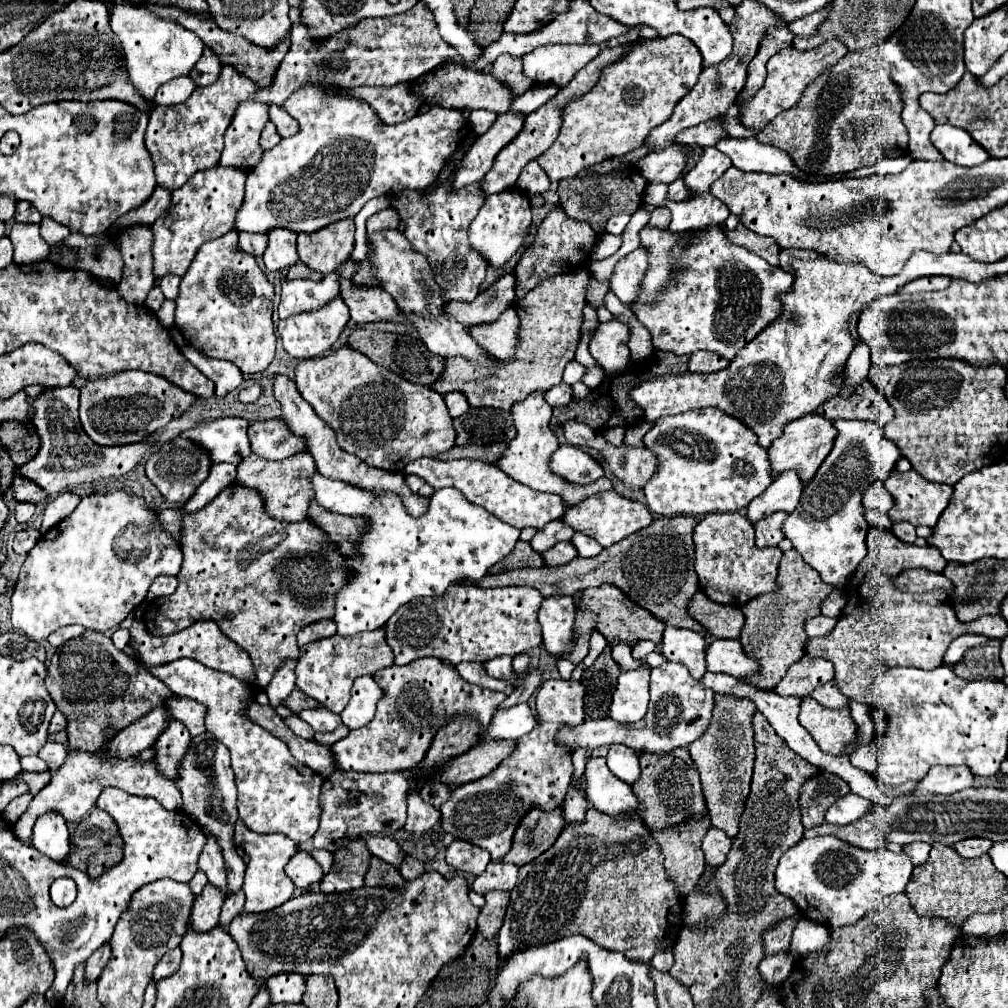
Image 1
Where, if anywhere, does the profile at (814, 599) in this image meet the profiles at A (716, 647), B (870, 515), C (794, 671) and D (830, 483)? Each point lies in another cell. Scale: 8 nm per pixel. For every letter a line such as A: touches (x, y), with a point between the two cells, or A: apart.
A: touches (749, 657)
B: apart
C: touches (787, 668)
D: touches (812, 568)

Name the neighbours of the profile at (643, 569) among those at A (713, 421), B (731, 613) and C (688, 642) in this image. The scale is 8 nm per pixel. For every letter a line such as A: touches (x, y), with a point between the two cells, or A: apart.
A: touches (674, 515)
B: touches (693, 618)
C: touches (689, 628)

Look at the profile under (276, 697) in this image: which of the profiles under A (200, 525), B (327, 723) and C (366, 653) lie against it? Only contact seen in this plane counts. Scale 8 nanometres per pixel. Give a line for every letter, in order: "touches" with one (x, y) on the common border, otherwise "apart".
A: touches (276, 671)
B: apart
C: touches (294, 674)

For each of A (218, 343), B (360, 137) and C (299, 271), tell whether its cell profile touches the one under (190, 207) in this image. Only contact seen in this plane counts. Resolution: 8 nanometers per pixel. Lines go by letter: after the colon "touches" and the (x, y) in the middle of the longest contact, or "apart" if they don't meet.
A: touches (201, 246)
B: touches (242, 201)
C: apart

